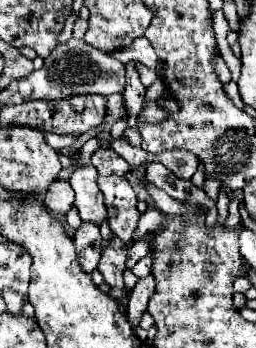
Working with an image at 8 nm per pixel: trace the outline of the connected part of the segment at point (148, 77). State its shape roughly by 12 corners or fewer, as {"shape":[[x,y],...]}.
{"shape":[[136,62],[138,76],[144,86],[158,80],[156,72]]}

